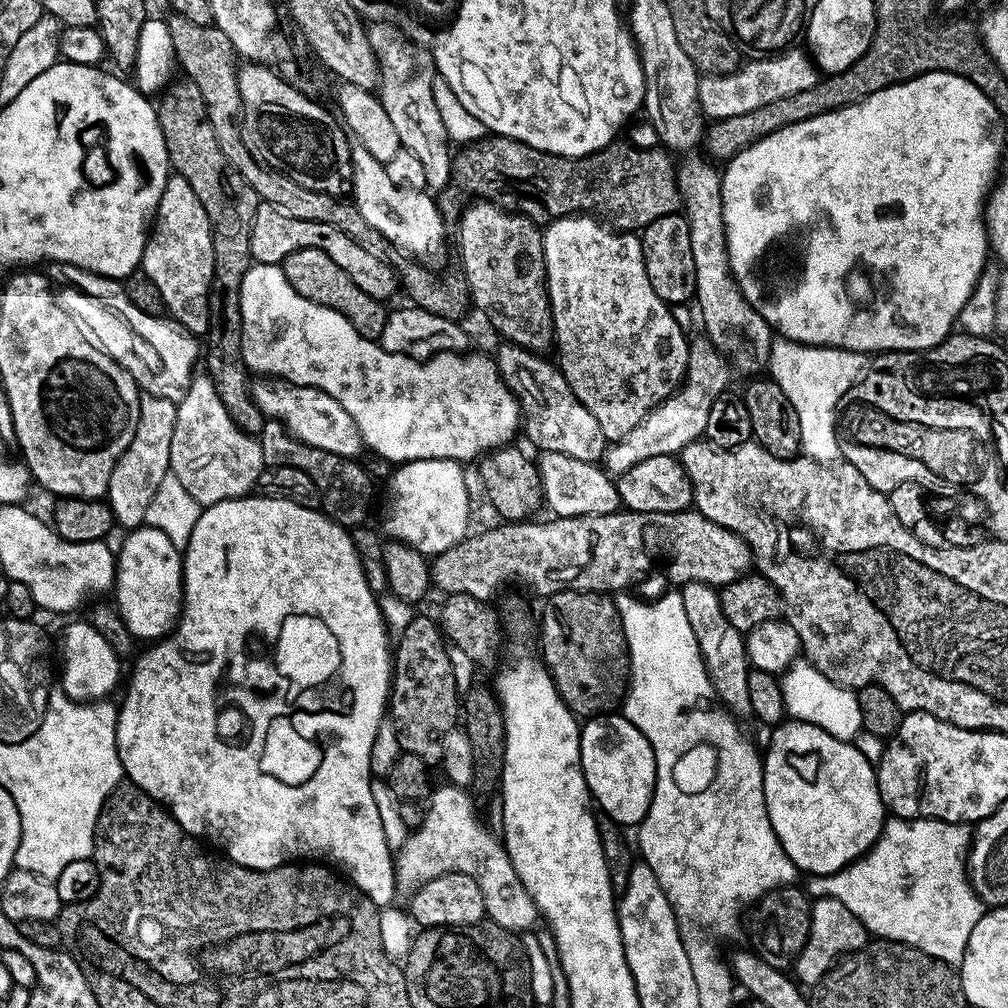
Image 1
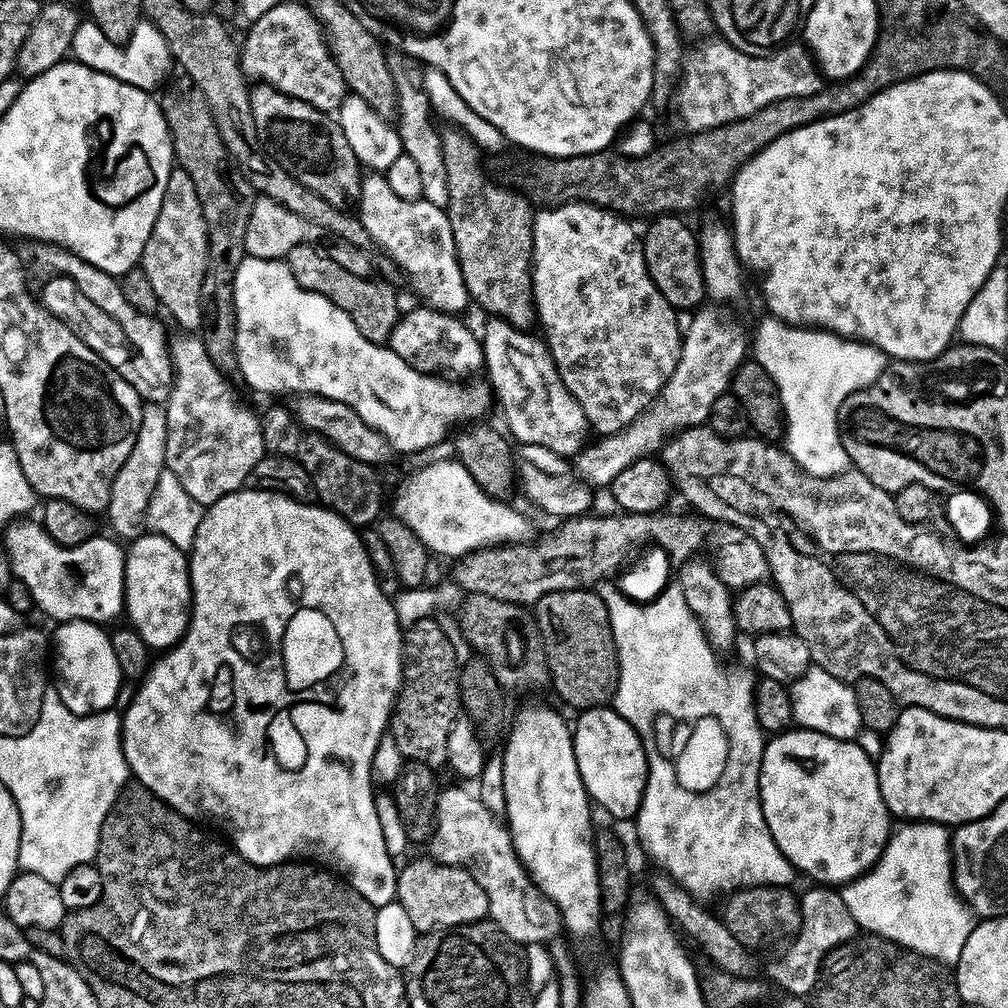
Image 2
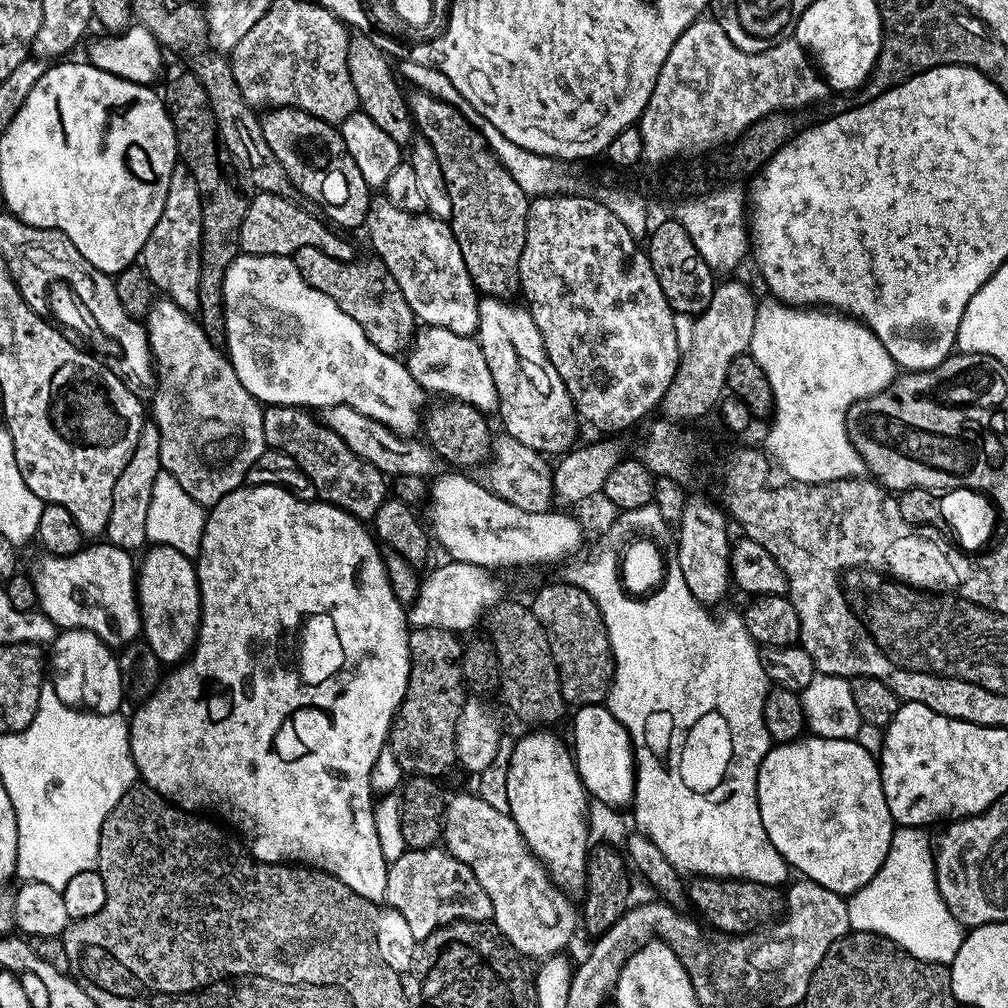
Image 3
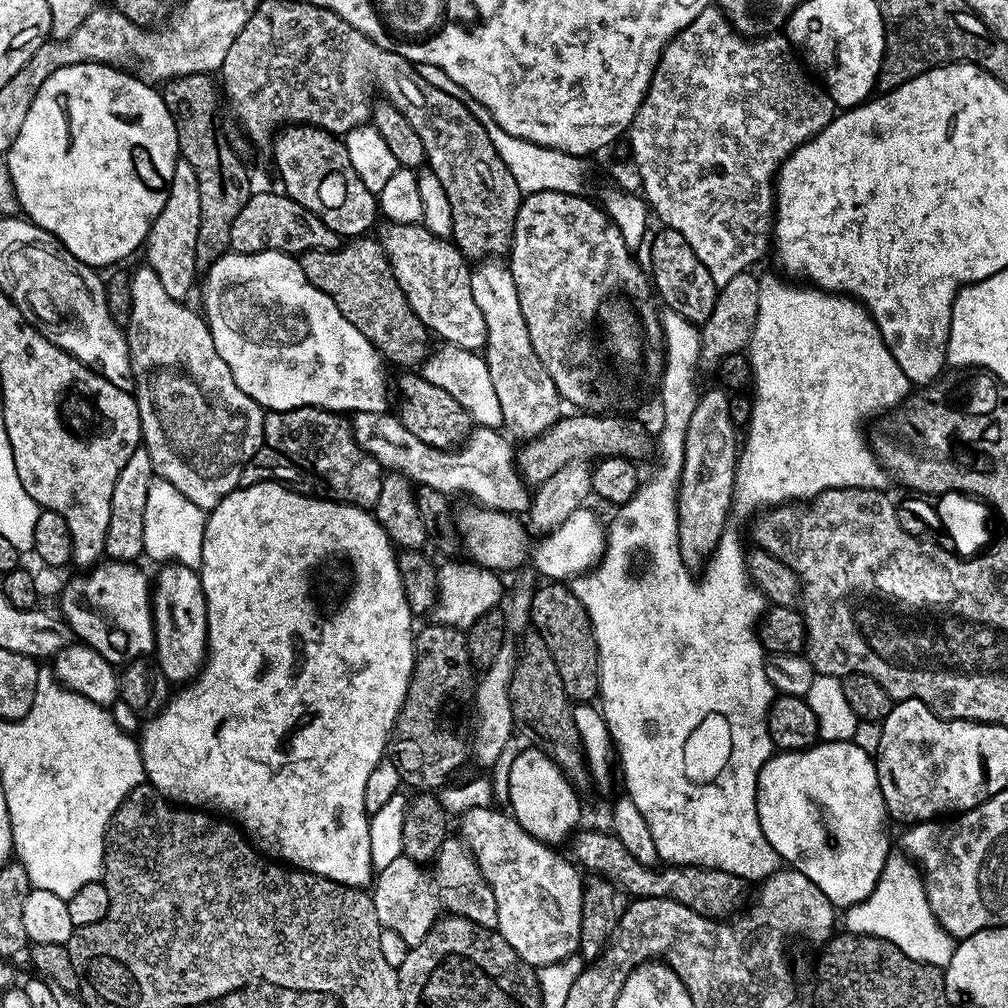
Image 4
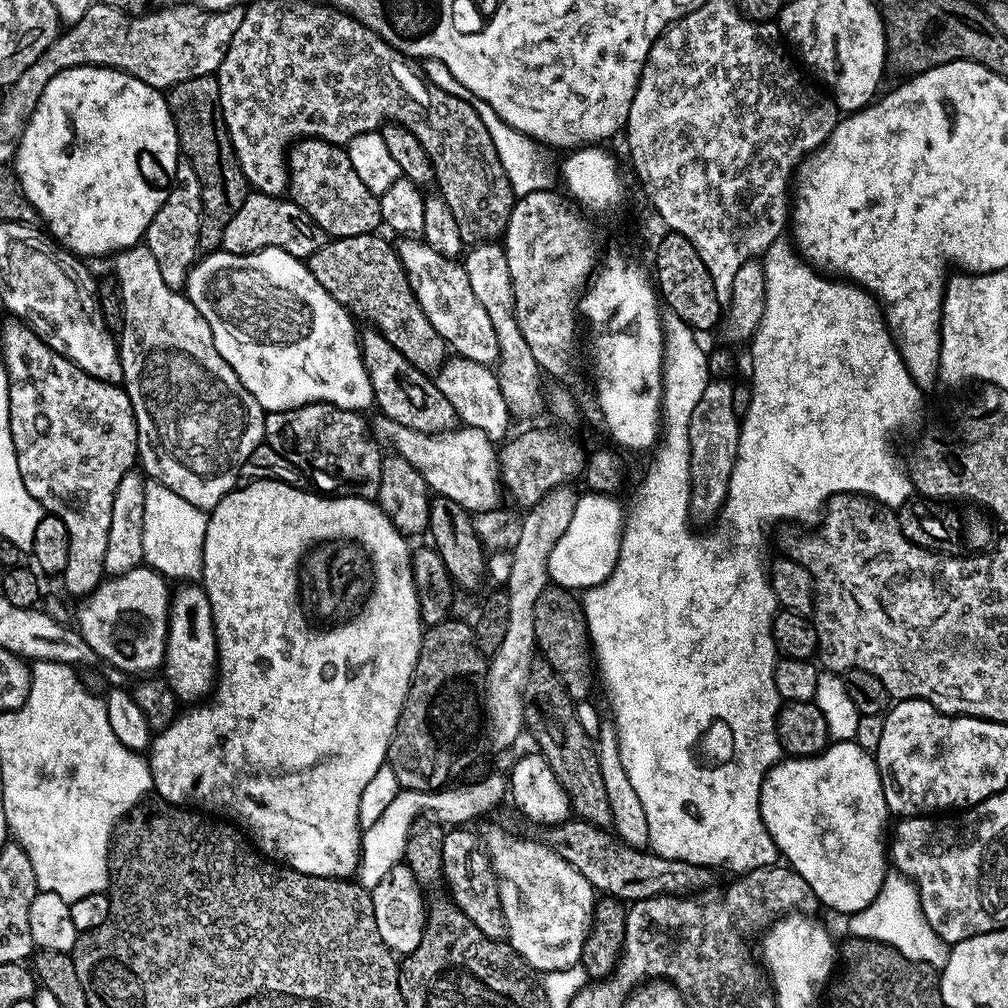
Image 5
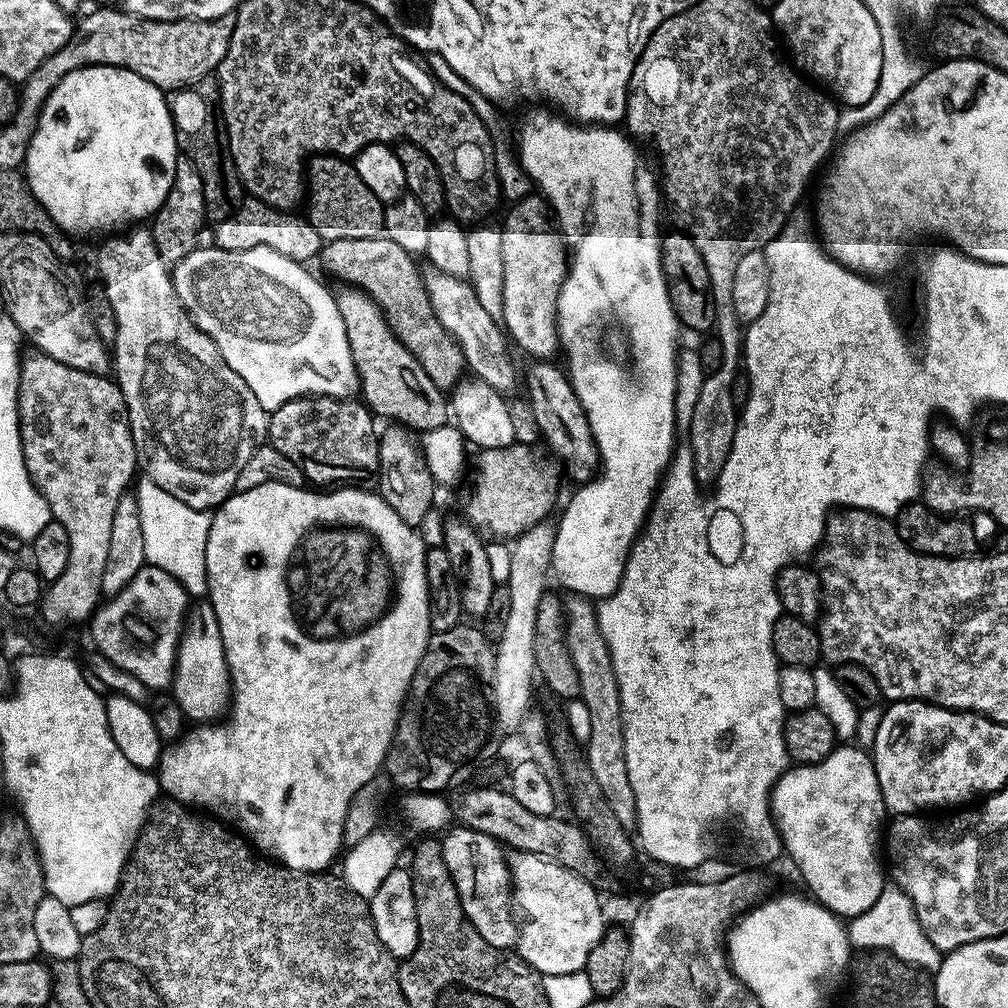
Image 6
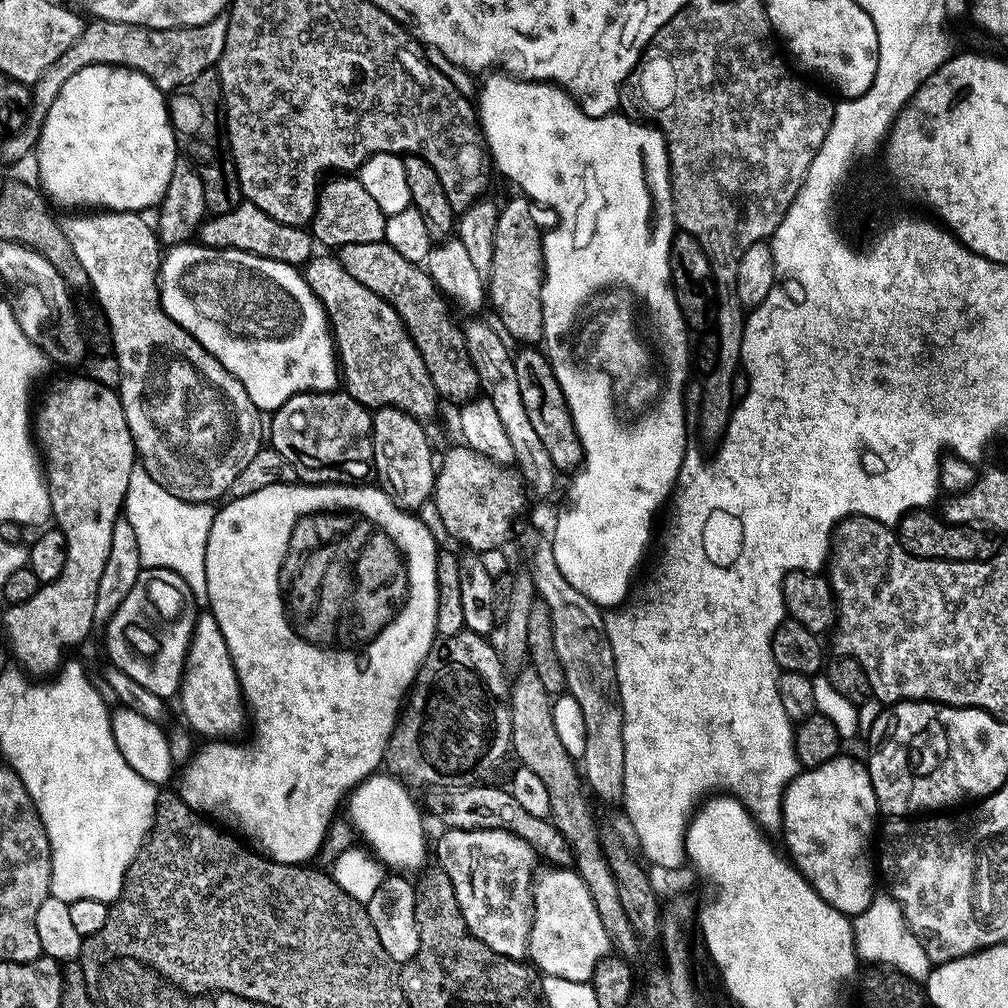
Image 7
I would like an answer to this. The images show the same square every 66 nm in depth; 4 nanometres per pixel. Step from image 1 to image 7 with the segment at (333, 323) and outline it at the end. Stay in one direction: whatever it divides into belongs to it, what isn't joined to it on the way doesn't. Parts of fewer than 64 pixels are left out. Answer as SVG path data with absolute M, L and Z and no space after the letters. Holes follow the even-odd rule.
M189 242L177 244L167 251L162 260L162 271L159 273L158 282L167 295L169 292L170 295L176 296L172 300L172 308L170 307L172 318L179 321L191 336L211 352L214 358L218 358L218 362L222 362L222 366L226 366L226 370L230 370L230 374L234 374L238 382L242 382L246 394L250 394L250 402L254 402L256 408L271 414L300 392L330 392L337 387L338 349L334 343L333 333L330 331L330 317L325 312L320 297L313 292L299 267L271 260L266 256L255 256L253 252L239 252L233 248L205 248L199 242Z

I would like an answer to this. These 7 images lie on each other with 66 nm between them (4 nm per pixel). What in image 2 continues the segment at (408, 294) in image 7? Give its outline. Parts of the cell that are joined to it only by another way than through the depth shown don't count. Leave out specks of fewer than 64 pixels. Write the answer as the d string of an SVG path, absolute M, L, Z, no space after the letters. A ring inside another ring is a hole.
M314 244L294 246L294 250L288 252L286 262L294 278L298 278L298 286L330 298L330 302L334 302L338 310L350 314L354 326L358 326L366 339L383 345L391 341L392 331L402 315L402 307L400 308L400 300L396 297L395 290L386 281L380 280L375 284L375 279L352 274L350 270L338 266L338 262L334 262L334 258L330 258L330 254L324 251L323 247Z

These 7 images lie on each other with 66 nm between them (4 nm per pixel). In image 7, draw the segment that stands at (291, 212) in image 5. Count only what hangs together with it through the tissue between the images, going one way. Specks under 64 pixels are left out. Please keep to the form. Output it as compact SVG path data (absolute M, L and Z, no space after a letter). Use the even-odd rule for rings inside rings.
M241 202L237 208L230 210L230 214L205 219L200 225L198 240L205 248L233 248L239 252L253 252L255 256L266 256L293 266L307 265L314 255L314 237L307 227L295 228L278 222L270 218L270 214L258 210L258 206L247 202Z

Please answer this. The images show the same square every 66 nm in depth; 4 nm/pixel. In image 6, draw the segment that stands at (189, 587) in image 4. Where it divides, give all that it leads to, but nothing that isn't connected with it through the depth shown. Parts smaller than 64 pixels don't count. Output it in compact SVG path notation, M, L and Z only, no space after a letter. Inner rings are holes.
M196 602L187 609L186 615L182 620L180 630L180 640L176 645L176 661L172 670L172 682L170 685L170 695L176 699L178 706L184 711L185 717L189 721L198 722L200 718L205 720L215 719L215 716L228 700L230 681L228 679L228 663L224 657L224 647L222 646L222 634L218 626L218 618L214 614L211 603Z

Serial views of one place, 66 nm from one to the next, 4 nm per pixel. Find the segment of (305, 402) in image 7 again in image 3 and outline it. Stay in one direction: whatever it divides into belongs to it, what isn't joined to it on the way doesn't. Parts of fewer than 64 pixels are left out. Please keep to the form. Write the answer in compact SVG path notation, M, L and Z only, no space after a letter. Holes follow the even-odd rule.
M290 404L265 407L262 418L265 445L282 454L290 454L290 458L298 462L309 482L316 487L316 495L323 503L341 508L355 520L375 521L378 510L390 496L385 473L358 458L358 454L354 454L354 450L350 450L350 446L346 446L346 442L338 438L334 430L324 425L323 419L316 417L315 420L312 416L315 415L309 409Z

